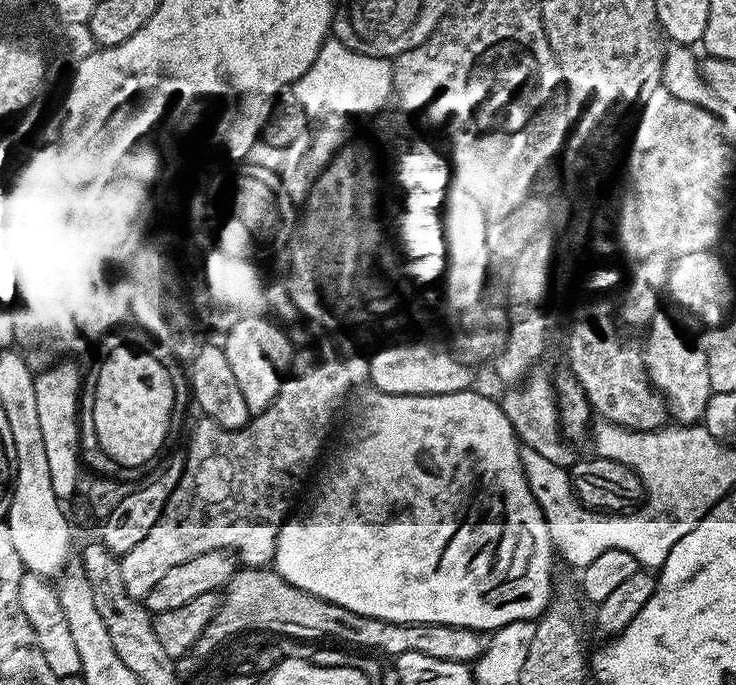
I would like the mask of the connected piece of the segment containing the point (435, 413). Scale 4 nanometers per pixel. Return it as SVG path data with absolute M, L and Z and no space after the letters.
M368 390L360 400L353 426L352 441L340 452L340 457L329 466L328 480L320 484L316 501L305 516L293 515L280 526L272 564L274 571L286 582L306 590L323 600L346 606L354 614L366 614L370 618L382 618L395 624L449 624L477 630L495 630L519 620L535 621L551 602L554 583L552 558L554 549L546 518L526 482L524 467L520 461L521 443L515 430L503 413L501 405L483 396L477 390L451 392L437 396L391 396L385 392Z

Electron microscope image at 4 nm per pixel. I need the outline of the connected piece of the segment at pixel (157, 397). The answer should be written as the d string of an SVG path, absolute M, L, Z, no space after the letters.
M131 346L116 348L103 358L96 376L96 393L90 396L100 448L121 469L140 468L159 454L172 424L172 407L177 407L178 401L170 386L170 374L153 353L135 352Z

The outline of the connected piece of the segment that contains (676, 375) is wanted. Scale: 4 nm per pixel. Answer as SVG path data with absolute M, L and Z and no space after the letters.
M661 310L652 317L652 321L646 325L648 337L642 343L644 354L644 369L648 372L648 379L653 388L664 397L666 407L671 419L677 425L695 424L703 421L706 402L713 394L710 386L710 373L706 371L706 354L699 343L692 341L692 336L676 320L671 320L666 314L667 311Z

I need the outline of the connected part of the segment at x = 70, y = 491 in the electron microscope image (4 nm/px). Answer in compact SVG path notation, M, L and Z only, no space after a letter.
M61 362L35 373L38 423L42 430L42 442L46 445L50 486L54 486L54 494L61 502L71 501L77 495L75 492L80 484L80 468L82 469L80 431L76 417L82 392L80 392L80 372L72 364L75 363Z

